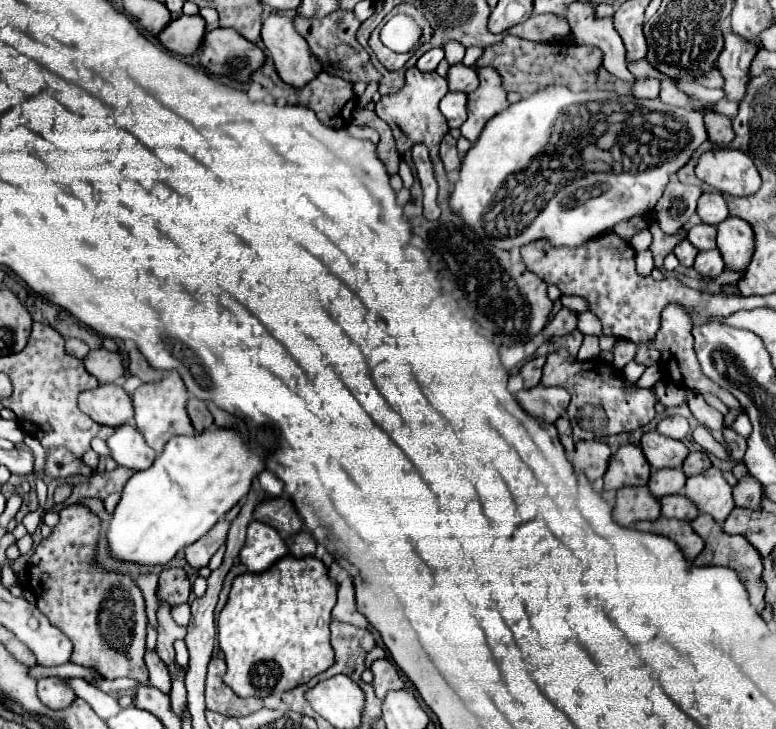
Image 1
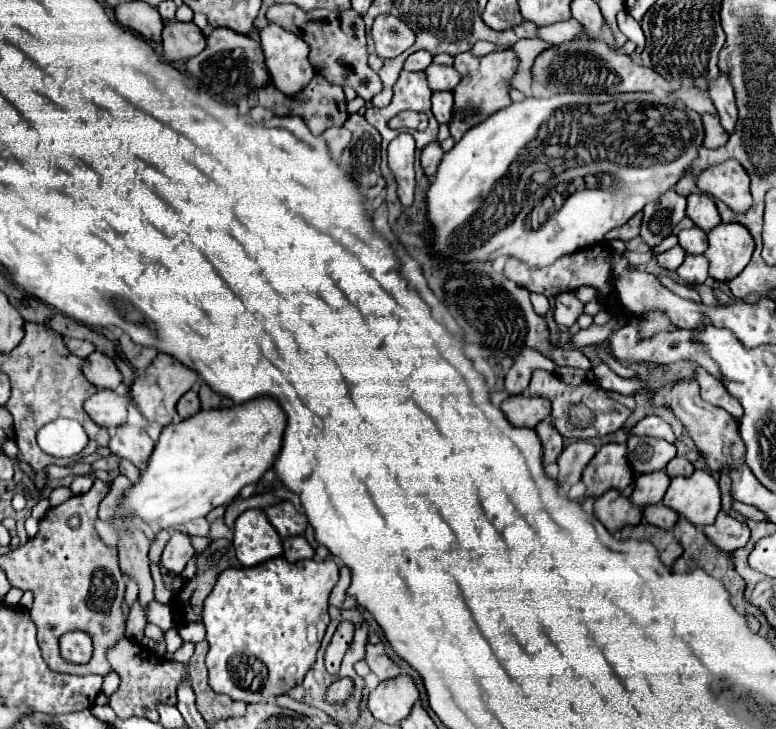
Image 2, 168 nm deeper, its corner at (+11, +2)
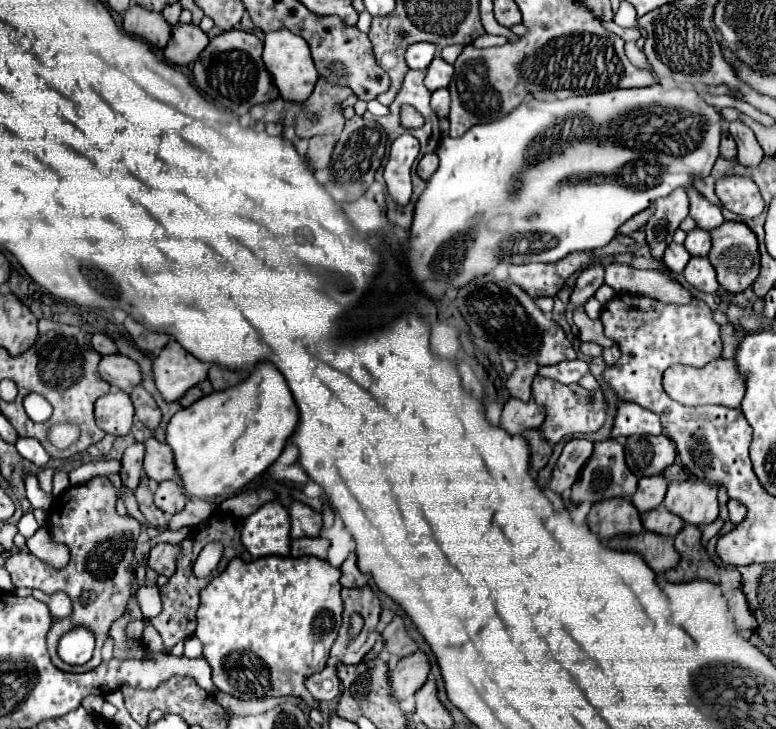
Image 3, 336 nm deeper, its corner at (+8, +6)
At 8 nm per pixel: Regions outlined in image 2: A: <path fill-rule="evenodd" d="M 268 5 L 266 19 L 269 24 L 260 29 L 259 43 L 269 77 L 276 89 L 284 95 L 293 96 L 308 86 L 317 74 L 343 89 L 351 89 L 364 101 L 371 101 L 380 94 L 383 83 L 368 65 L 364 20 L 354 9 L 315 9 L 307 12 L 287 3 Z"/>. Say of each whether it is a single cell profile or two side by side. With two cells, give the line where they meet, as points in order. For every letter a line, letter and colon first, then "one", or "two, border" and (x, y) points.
A: two, border (269, 23), (275, 22), (290, 30), (307, 45), (309, 63), (317, 73)

